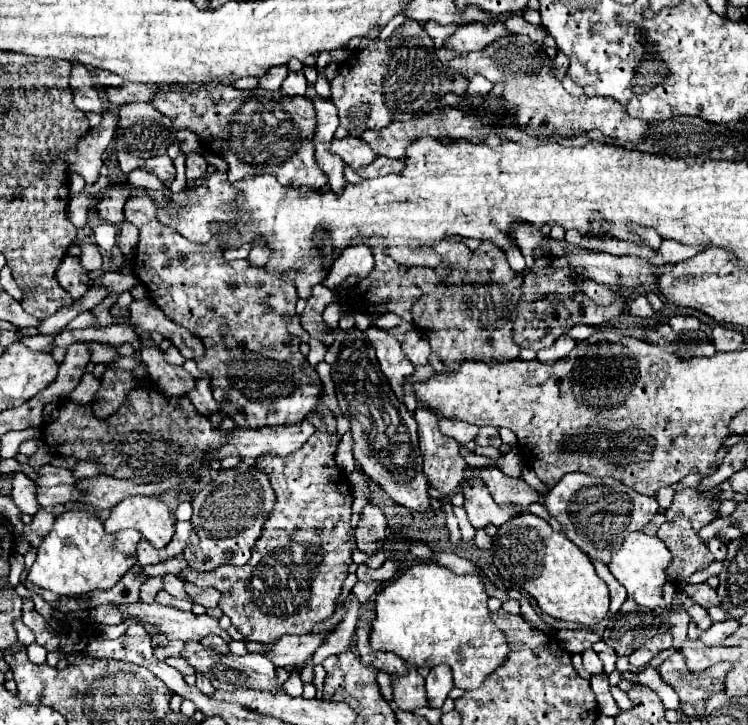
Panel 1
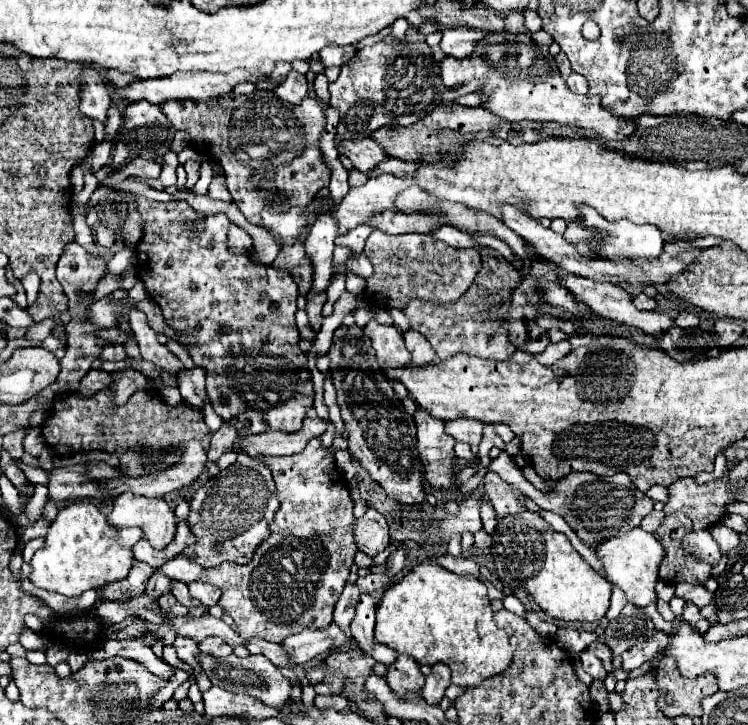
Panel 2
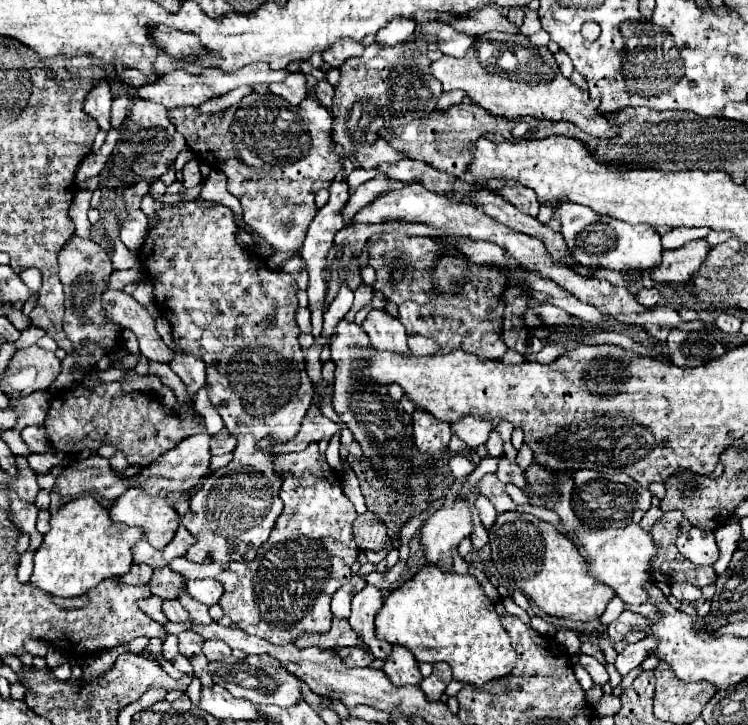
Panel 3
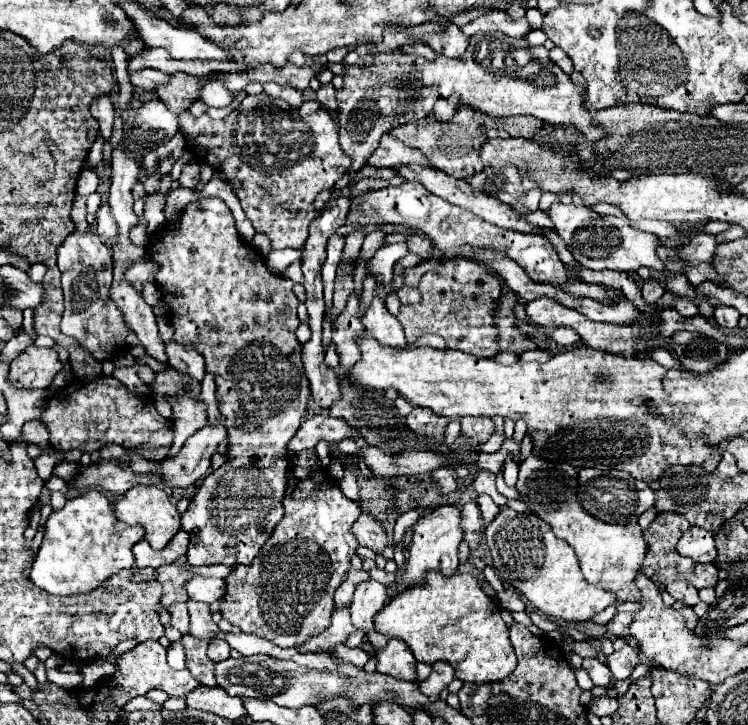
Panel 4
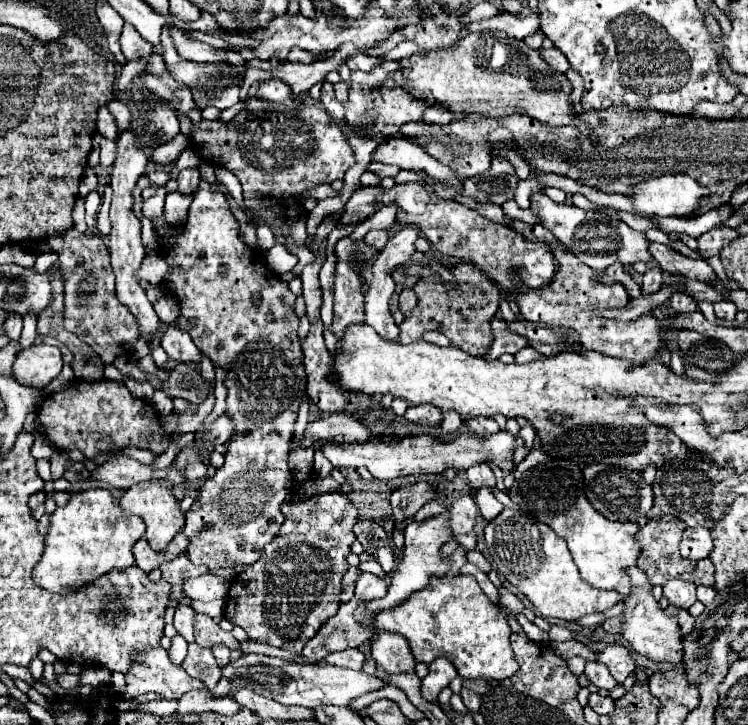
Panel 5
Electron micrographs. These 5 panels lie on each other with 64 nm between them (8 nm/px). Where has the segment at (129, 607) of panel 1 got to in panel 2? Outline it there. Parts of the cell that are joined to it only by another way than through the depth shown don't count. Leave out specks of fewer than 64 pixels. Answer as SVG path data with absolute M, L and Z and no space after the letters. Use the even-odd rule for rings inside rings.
M160 610L160 616L162 616L164 624L172 626L172 630L176 632L176 636L188 636L188 638L192 638L196 642L202 642L208 636L220 636L232 648L242 646L242 638L230 626L226 626L220 618L214 618L210 614L204 614L200 618L190 616L190 614L168 616L168 612Z

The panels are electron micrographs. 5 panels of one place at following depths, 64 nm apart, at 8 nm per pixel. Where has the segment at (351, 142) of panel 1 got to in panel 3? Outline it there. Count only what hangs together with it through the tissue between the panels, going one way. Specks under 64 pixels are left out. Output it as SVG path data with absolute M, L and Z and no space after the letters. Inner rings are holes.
M378 138L374 140L372 144L364 144L360 146L358 150L354 150L354 156L356 156L356 162L360 164L360 168L364 170L370 170L370 168L376 168L384 162L396 162L400 158L404 158L402 152L396 152L386 140Z

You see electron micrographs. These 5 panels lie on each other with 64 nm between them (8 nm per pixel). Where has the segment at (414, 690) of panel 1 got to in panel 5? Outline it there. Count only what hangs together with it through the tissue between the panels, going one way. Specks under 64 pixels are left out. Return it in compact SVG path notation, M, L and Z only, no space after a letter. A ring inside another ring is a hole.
M380 632L378 638L372 640L372 658L378 670L388 674L408 674L414 672L416 666L406 638L392 632Z

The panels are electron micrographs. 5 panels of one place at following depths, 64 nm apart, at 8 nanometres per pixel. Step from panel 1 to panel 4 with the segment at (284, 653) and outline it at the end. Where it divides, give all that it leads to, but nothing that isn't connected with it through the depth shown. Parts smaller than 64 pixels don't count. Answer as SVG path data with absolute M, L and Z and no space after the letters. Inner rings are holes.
M350 608L334 610L332 614L332 626L318 634L312 640L306 640L302 646L298 646L300 652L316 652L316 650L330 650L336 648L336 644L348 644L350 648L360 646L364 640L364 634L360 630L354 630L354 624L350 622Z

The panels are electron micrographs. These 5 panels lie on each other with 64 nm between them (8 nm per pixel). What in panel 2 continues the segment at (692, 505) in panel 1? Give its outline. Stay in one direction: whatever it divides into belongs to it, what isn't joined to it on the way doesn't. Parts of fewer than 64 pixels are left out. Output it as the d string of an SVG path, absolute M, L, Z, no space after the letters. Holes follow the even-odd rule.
M728 474L702 486L692 478L680 478L668 488L670 502L664 506L664 514L682 512L692 520L694 530L706 530L718 524L726 514L726 502L732 500L726 486Z

